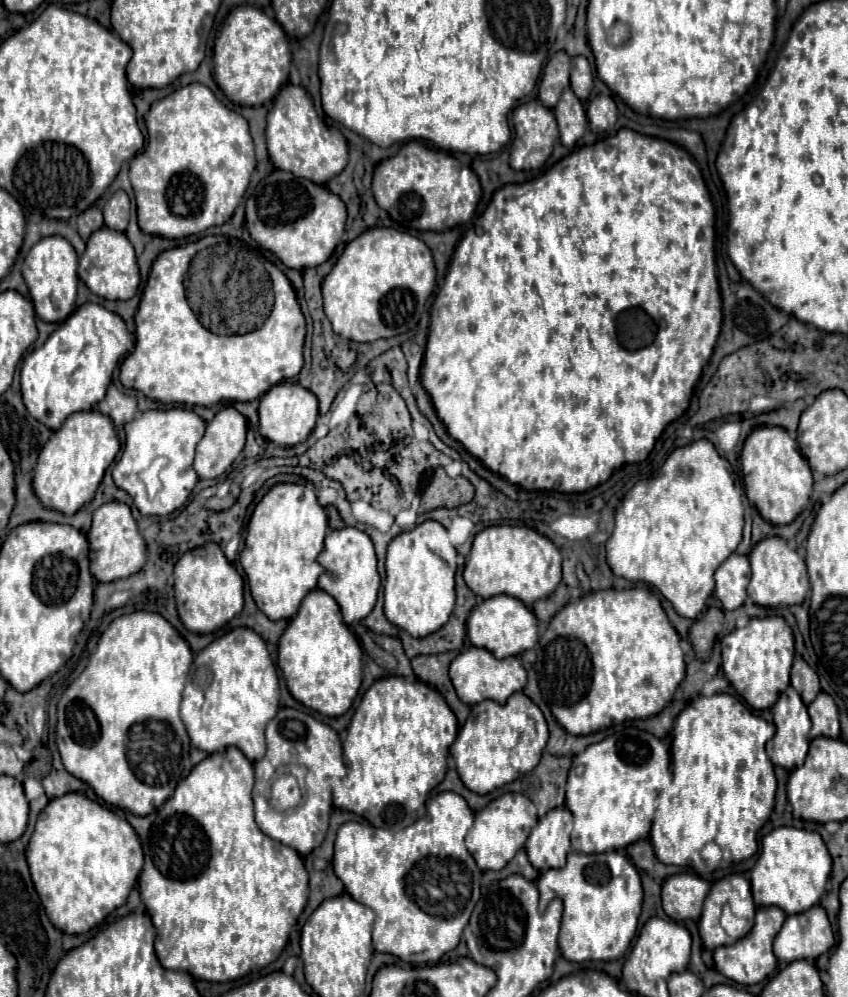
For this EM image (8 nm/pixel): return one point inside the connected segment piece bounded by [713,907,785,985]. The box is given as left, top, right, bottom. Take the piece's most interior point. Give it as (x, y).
(750, 960)

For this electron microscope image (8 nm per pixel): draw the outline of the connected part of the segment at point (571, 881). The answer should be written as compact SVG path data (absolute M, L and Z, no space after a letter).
M571 851L567 855L565 867L547 869L539 875L537 889L543 901L551 901L559 897L565 905L561 931L559 931L559 949L565 959L569 961L611 961L611 959L619 959L625 955L625 951L629 949L637 933L637 919L641 913L641 903L643 903L641 875L625 853L605 851L605 853L585 855L585 853Z

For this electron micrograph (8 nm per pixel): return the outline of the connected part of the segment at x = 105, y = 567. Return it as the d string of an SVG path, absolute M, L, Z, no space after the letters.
M111 501L103 503L93 511L93 525L87 533L89 539L89 561L91 573L97 581L109 583L121 577L129 577L137 573L145 565L145 541L139 535L137 521L131 515L131 509L125 503Z

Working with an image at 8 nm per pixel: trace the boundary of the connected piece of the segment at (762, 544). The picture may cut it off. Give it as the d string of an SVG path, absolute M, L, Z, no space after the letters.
M779 535L761 539L753 551L749 553L751 561L751 581L747 585L749 597L763 607L779 607L779 605L799 605L809 593L809 575L805 559L787 545L787 541Z

